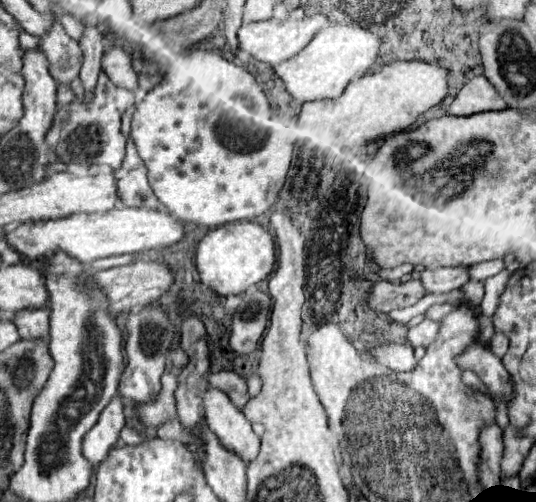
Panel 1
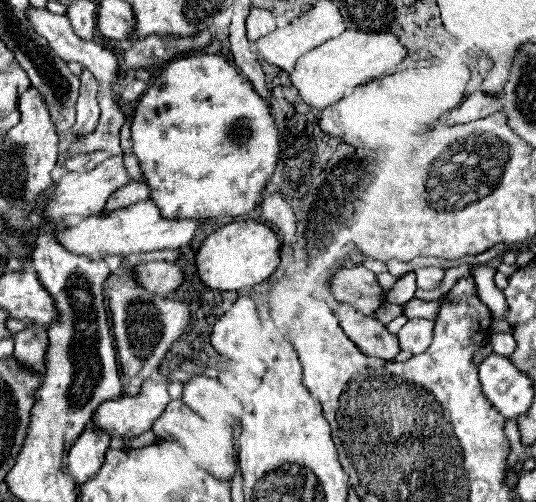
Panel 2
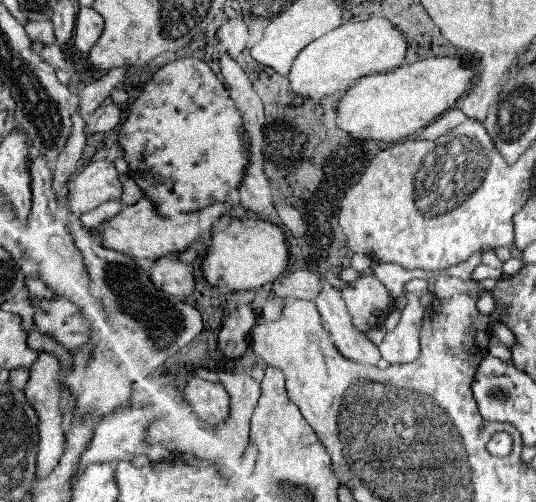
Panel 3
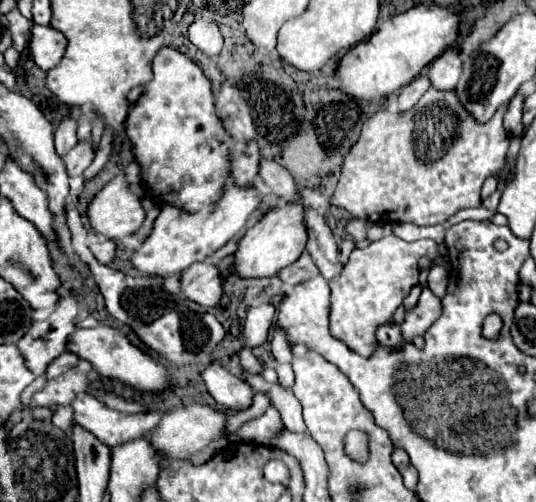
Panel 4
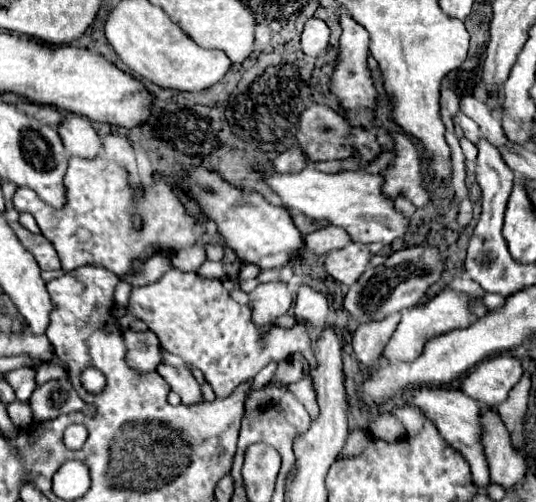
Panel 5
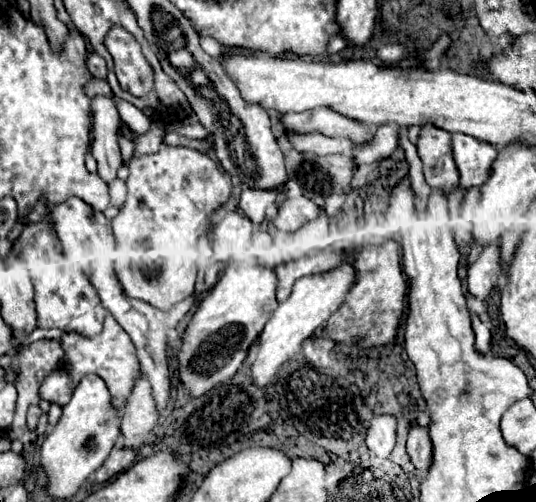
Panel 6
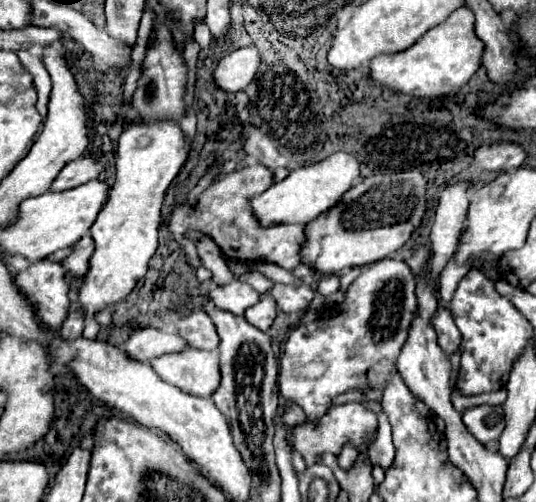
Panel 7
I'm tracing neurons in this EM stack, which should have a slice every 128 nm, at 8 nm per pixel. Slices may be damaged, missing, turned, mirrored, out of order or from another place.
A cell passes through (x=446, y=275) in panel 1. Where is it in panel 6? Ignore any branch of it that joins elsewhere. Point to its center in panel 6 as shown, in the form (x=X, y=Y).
(x=170, y=192)

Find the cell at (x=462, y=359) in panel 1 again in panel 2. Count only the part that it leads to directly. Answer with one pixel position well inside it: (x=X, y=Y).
(x=510, y=391)

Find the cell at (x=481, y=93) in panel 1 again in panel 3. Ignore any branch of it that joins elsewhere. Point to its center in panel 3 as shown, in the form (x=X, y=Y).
(x=440, y=126)

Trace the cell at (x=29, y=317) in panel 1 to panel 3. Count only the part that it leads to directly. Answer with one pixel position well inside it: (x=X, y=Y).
(x=43, y=392)

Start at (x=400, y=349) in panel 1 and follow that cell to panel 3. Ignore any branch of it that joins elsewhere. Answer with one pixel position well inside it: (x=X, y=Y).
(x=349, y=342)

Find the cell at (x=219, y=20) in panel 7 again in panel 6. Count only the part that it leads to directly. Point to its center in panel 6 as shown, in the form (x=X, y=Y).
(x=419, y=446)

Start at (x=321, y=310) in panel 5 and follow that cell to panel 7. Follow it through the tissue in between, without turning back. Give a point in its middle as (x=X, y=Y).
(x=262, y=315)

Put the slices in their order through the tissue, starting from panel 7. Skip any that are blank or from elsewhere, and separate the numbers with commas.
7, 6, 5, 4, 3, 2, 1

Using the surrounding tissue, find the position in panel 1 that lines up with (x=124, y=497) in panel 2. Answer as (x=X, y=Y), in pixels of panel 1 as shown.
(x=136, y=494)

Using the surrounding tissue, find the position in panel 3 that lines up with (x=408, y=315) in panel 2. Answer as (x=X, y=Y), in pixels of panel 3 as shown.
(x=395, y=323)

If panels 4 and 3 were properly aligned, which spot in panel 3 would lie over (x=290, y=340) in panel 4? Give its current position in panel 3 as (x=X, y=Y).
(x=266, y=351)

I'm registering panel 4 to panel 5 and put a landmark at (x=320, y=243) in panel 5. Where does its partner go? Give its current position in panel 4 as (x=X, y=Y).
(x=241, y=253)

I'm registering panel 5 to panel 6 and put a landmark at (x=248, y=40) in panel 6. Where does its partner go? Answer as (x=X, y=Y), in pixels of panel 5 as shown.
(x=368, y=455)

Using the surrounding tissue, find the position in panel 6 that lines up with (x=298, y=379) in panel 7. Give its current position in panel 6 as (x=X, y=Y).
(x=195, y=171)

